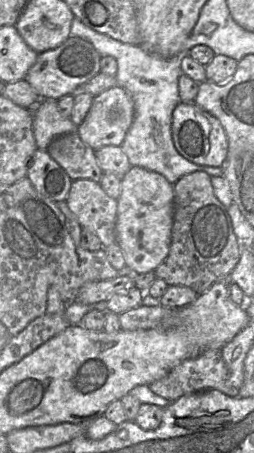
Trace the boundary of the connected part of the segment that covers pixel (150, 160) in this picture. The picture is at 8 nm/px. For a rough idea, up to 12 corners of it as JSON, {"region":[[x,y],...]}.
{"region":[[75,16],[70,36],[117,60],[134,121],[121,144],[132,166],[171,184],[196,171],[174,145],[179,58],[122,43]]}

